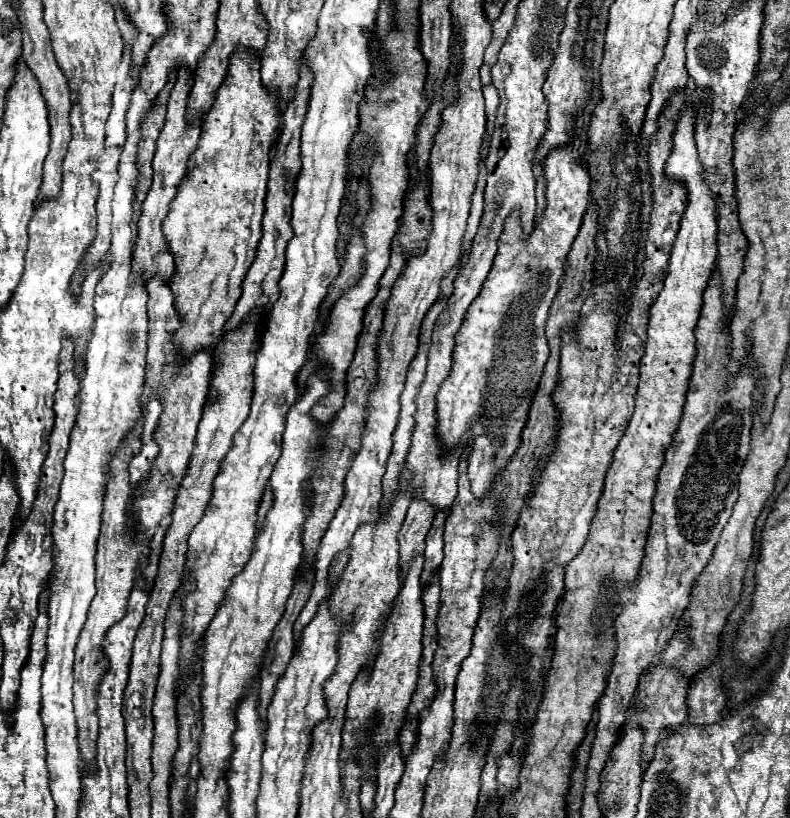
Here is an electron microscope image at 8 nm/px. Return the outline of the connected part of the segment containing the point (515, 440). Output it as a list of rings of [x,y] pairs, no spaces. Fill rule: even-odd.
[[[572,146],[552,150],[544,166],[548,178],[546,212],[530,236],[522,234],[516,212],[506,218],[492,270],[456,334],[452,372],[436,396],[438,432],[444,446],[472,444],[468,478],[476,496],[488,490],[492,476],[506,466],[520,444],[520,432],[548,360],[544,336],[548,308],[558,292],[568,250],[590,204],[590,174],[580,160],[572,158]]]

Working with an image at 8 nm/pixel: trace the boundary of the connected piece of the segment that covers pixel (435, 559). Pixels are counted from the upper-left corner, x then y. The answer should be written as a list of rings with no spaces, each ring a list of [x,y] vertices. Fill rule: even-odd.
[[[438,510],[436,518],[432,522],[432,528],[426,536],[426,562],[424,562],[424,570],[422,570],[422,586],[428,584],[434,568],[440,566],[442,562],[442,532],[444,532],[444,522],[448,518],[448,510]]]

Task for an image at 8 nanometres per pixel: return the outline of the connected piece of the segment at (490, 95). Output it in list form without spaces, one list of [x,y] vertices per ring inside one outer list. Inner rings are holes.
[[[490,82],[490,84],[484,84],[482,86],[482,92],[484,92],[484,98],[486,98],[486,116],[488,116],[488,126],[486,126],[486,132],[488,132],[488,138],[492,138],[492,132],[494,132],[494,126],[496,126],[496,110],[498,110],[498,92],[496,92],[496,86]]]

